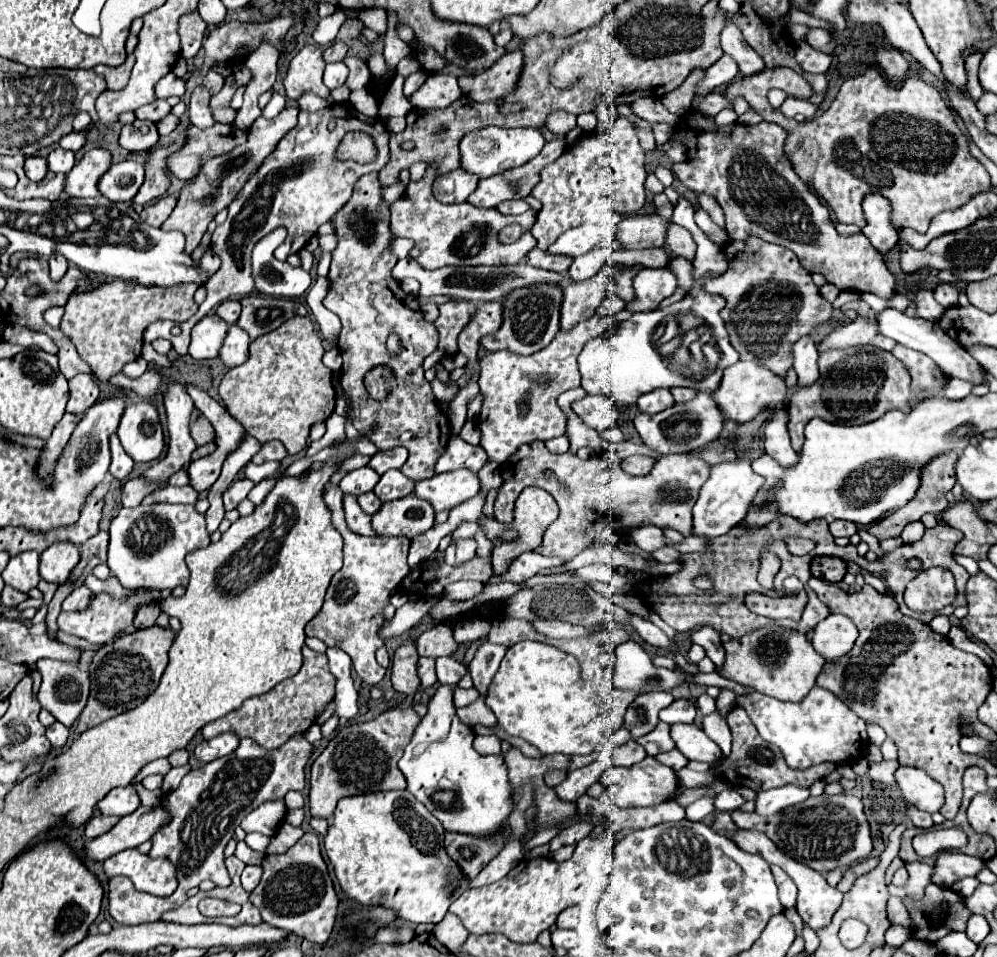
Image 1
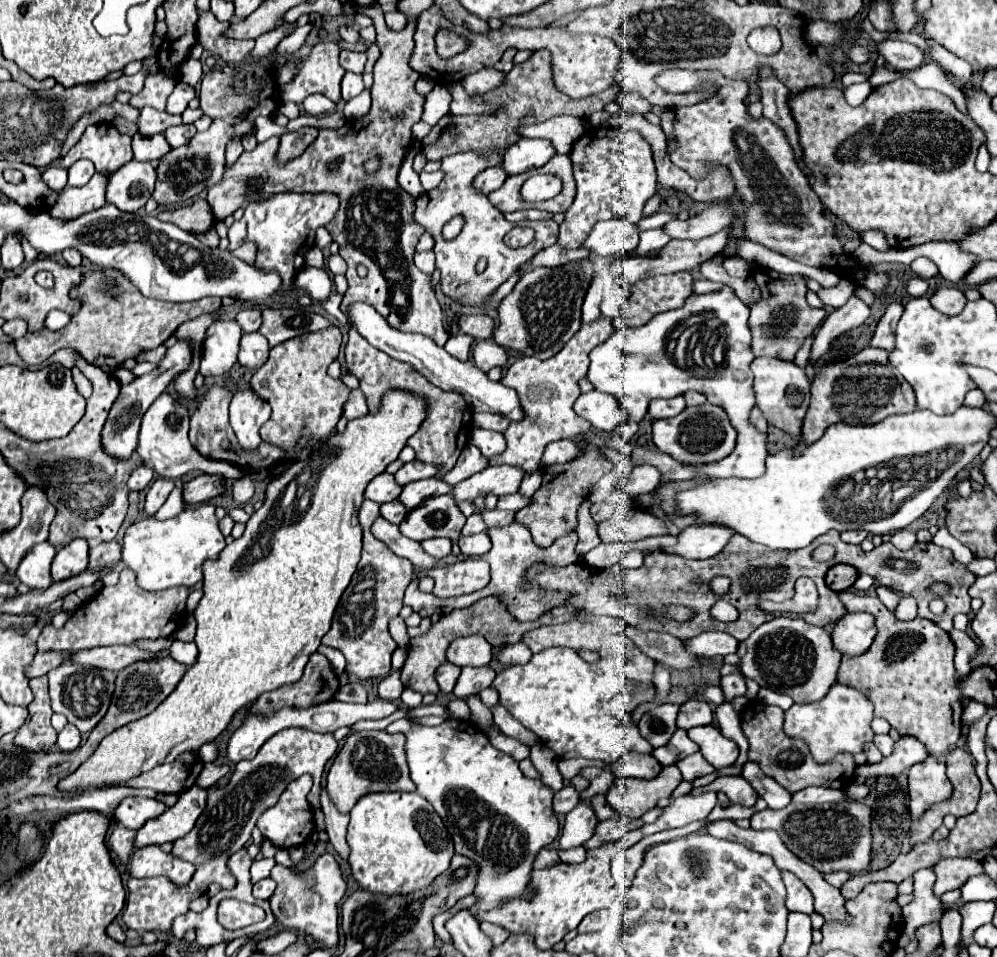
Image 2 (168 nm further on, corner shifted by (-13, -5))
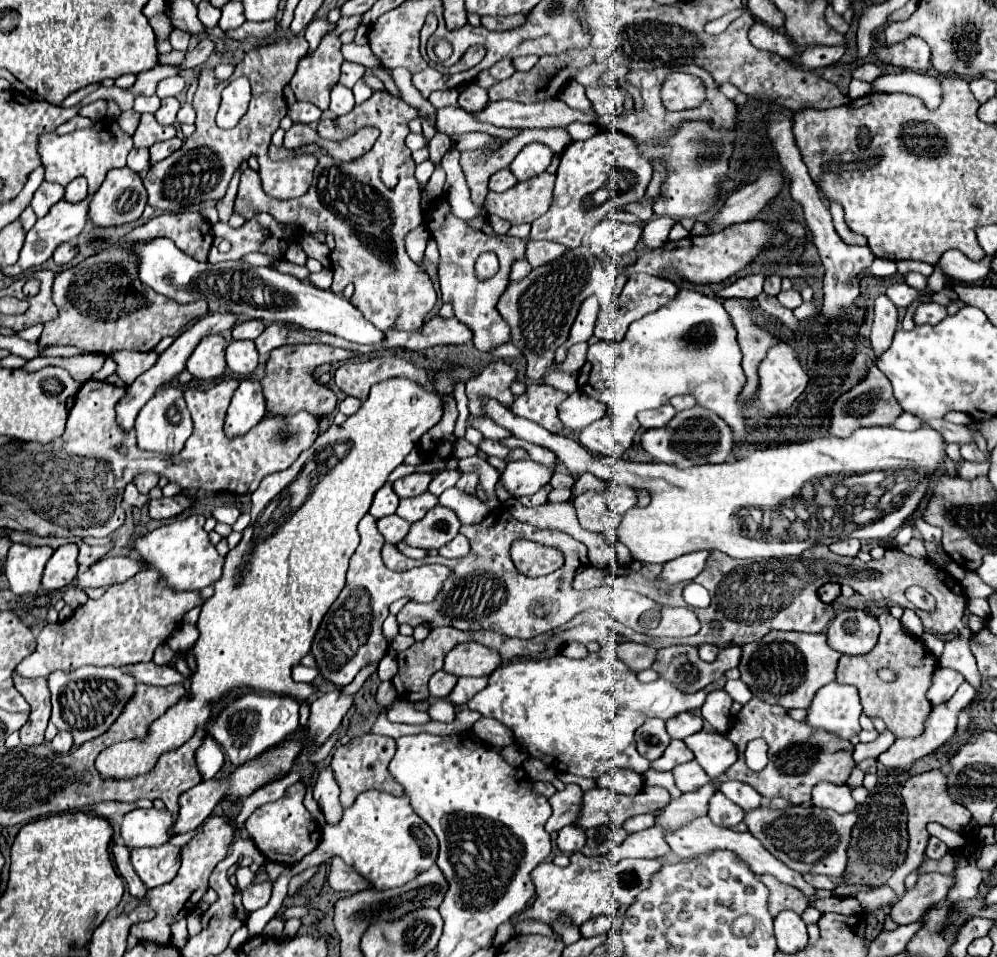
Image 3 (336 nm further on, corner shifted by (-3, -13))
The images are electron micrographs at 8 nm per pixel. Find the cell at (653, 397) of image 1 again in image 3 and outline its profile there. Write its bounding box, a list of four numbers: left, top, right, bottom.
[638,404,676,428]

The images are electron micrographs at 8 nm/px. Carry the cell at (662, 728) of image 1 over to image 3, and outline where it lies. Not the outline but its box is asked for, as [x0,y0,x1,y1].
[650,740,694,772]

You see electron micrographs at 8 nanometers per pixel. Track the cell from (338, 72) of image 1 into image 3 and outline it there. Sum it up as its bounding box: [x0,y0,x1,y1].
[330,84,354,116]

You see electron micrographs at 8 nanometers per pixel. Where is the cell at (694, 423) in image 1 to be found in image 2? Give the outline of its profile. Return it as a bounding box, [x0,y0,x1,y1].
[652,404,736,464]

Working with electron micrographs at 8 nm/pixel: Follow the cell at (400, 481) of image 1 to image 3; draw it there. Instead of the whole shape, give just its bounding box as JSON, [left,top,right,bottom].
[396,492,438,522]

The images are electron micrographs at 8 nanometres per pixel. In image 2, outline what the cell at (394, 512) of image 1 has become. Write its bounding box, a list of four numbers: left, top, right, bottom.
[400,494,466,542]

